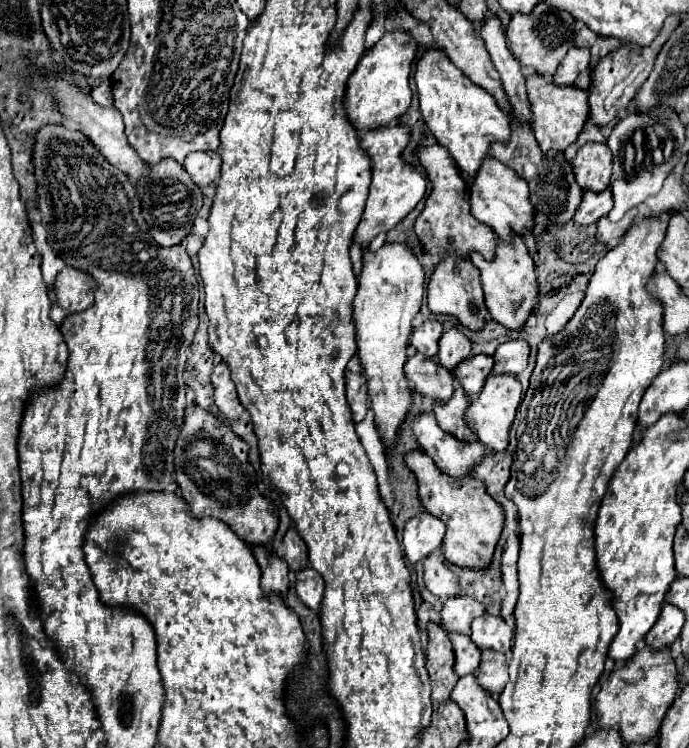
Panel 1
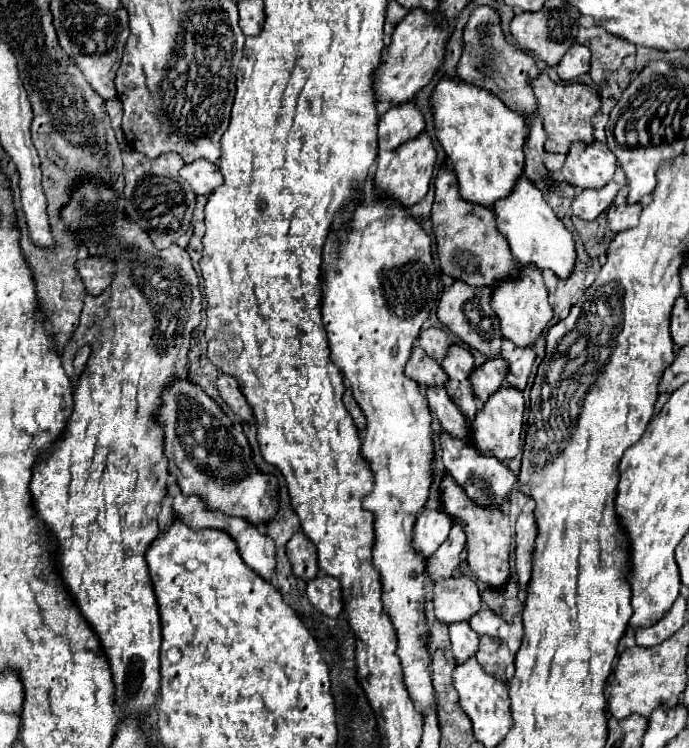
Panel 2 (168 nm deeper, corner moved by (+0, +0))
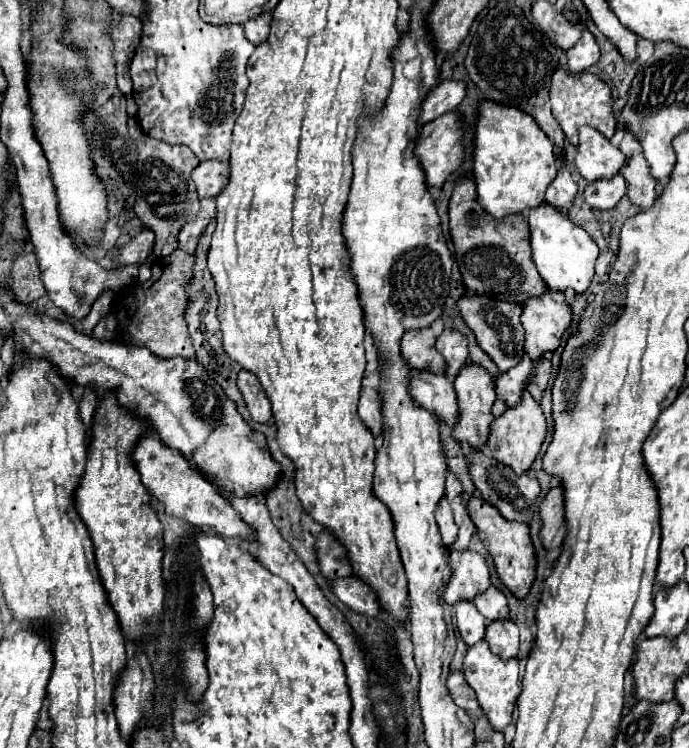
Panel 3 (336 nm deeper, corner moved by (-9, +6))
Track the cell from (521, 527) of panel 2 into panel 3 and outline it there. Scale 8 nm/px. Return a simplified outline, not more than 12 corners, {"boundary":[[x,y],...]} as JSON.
{"boundary":[[553,484],[539,512],[547,550],[567,534],[561,484]]}

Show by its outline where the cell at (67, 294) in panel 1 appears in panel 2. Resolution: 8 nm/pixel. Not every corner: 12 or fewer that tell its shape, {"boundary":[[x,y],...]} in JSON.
{"boundary":[[104,258],[76,262],[76,270],[92,296],[102,294],[114,274]]}

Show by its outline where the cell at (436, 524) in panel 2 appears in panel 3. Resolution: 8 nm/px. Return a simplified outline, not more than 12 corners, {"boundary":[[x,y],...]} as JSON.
{"boundary":[[449,502],[437,504],[435,520],[443,536],[443,544],[457,540],[457,524]]}

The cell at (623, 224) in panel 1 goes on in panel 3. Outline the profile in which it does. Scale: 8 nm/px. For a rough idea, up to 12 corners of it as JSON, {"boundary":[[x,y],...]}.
{"boundary":[[629,128],[619,142],[627,156],[621,174],[641,210],[657,198],[649,162]]}

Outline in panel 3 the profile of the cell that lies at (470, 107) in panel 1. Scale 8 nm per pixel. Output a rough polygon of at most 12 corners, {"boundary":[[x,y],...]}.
{"boundary":[[483,102],[473,156],[497,220],[541,206],[553,144],[525,112]]}

